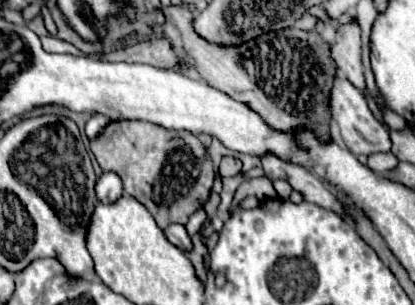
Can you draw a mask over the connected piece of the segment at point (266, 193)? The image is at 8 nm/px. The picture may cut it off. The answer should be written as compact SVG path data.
M259 176L259 178L251 178L251 180L245 180L237 192L235 192L235 198L233 198L233 204L231 204L231 212L239 208L239 202L247 196L257 196L257 200L271 200L271 198L277 198L277 192L271 184L271 180L267 176Z

